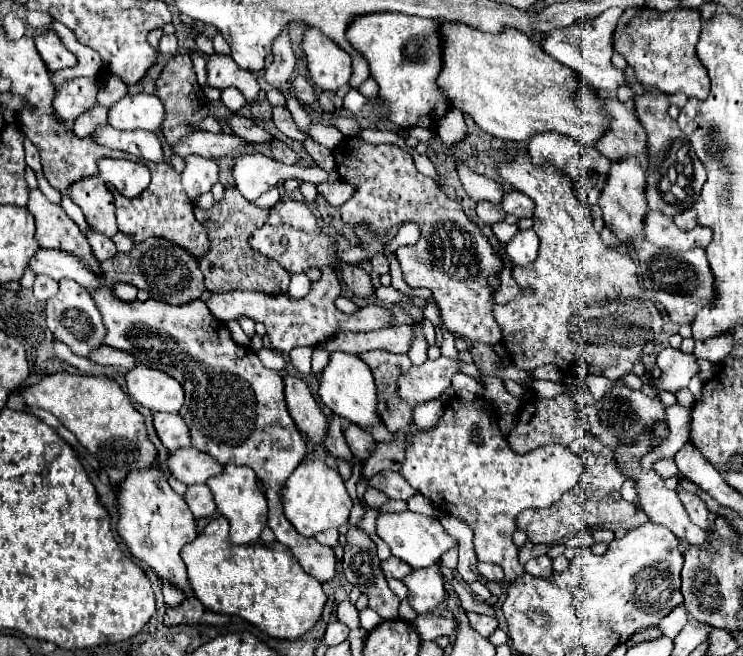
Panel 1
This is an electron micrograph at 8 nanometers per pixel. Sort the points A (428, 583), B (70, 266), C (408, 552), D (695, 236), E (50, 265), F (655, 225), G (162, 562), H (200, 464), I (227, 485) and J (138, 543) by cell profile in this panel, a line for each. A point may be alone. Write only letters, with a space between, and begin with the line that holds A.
A
B E
C
D F
G J
H
I

